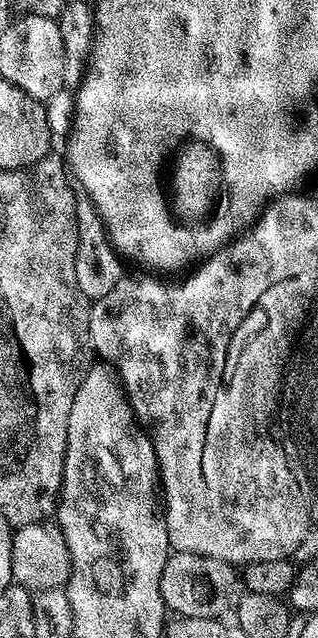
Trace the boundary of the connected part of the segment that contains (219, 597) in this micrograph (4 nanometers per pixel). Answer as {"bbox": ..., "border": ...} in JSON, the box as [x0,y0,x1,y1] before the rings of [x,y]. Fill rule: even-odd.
{"bbox":[159,552,243,619],"border":[[[173,552],[167,564],[163,564],[159,592],[165,601],[166,611],[174,615],[182,618],[224,619],[236,611],[243,593],[243,583],[238,571],[223,560],[211,560],[191,552]]]}

